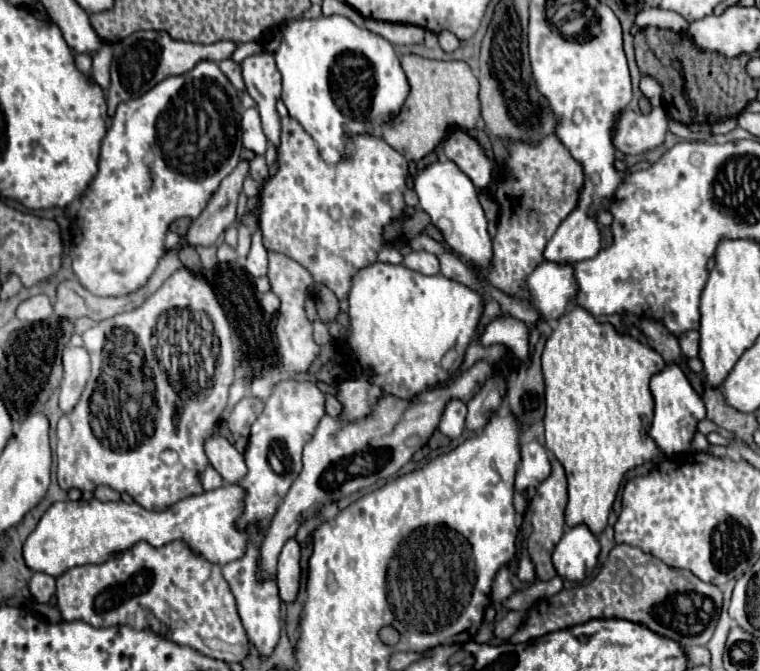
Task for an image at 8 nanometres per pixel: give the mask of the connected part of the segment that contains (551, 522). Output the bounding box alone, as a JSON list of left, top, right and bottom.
[528,459,568,581]

